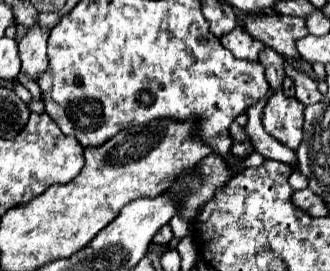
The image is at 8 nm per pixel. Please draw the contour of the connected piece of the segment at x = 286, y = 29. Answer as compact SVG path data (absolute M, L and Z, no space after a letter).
M249 16L245 30L285 58L299 58L295 40L307 36L305 20L297 16Z

